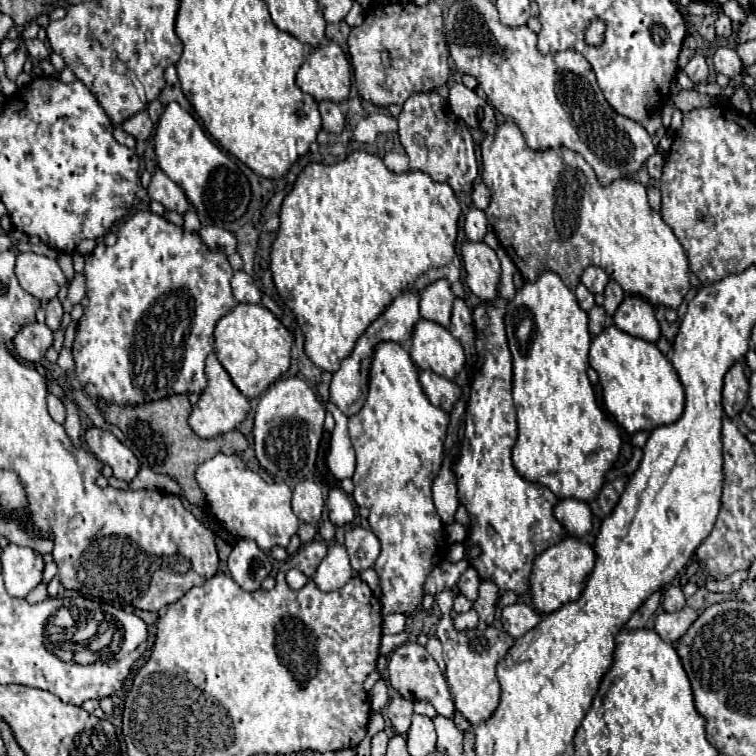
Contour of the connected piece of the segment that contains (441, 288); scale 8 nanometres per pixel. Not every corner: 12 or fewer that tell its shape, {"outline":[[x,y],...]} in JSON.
{"outline":[[445,279],[421,293],[423,319],[449,327],[455,295]]}

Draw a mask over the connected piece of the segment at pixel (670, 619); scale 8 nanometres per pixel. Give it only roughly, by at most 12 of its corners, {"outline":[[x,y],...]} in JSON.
{"outline":[[691,607],[659,613],[653,631],[675,643],[699,617]]}

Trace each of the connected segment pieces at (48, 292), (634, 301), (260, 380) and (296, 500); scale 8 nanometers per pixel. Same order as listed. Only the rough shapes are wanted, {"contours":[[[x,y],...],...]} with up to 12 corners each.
{"contours":[[[19,253],[15,275],[39,301],[57,297],[65,275],[57,261]],[[625,297],[617,329],[655,343],[661,337],[653,305]],[[263,305],[215,325],[215,355],[259,397],[289,369],[293,333]],[[305,479],[293,489],[297,519],[317,525],[323,513],[319,485]]]}

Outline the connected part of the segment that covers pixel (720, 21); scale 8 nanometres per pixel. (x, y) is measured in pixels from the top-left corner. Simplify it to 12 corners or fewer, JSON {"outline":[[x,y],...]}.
{"outline":[[725,13],[717,15],[717,37],[729,39],[733,35],[731,19]]}

